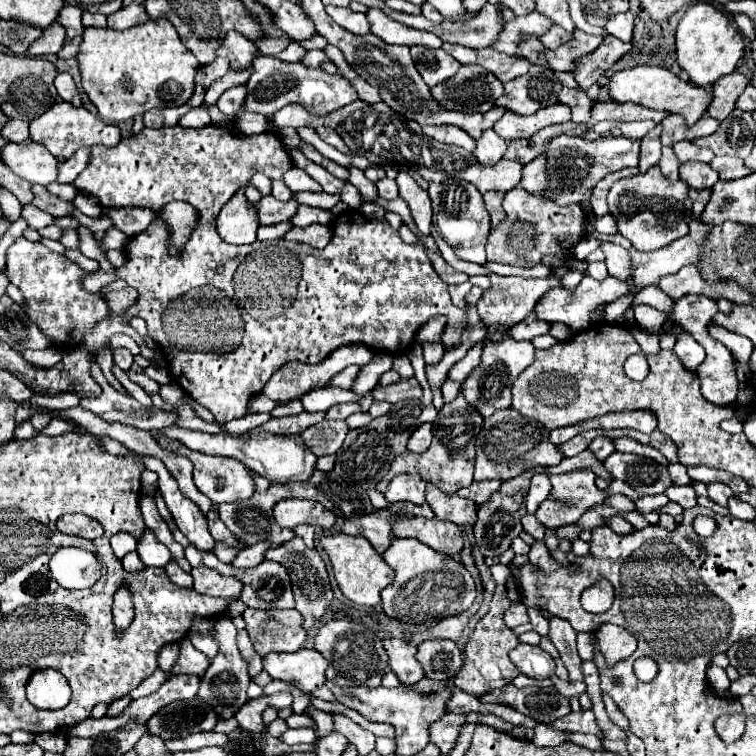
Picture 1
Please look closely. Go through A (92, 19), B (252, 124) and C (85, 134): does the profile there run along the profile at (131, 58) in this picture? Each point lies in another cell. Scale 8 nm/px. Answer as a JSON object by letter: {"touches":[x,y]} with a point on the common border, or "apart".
{"A":{"touches":[97,26]},"B":"apart","C":{"touches":[105,120]}}

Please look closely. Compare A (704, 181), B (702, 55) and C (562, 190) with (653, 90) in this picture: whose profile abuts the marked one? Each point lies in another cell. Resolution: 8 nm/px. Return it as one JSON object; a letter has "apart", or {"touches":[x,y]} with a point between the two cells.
{"A":"apart","B":{"touches":[698,84]},"C":"apart"}

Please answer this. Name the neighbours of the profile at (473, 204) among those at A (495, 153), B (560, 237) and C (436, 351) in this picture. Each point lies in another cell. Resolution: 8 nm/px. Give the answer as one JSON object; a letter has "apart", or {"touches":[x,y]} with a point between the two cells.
{"A":"apart","B":{"touches":[486,244]},"C":"apart"}

